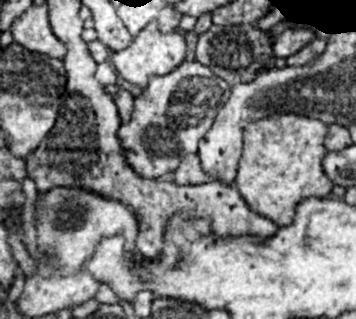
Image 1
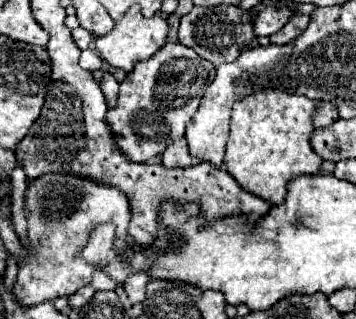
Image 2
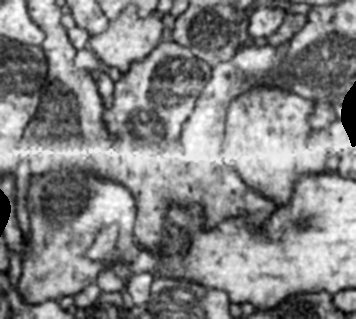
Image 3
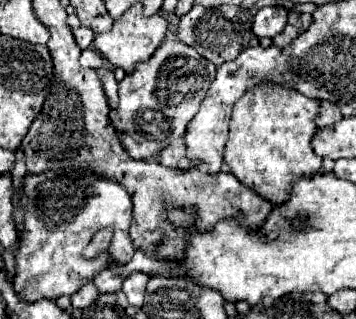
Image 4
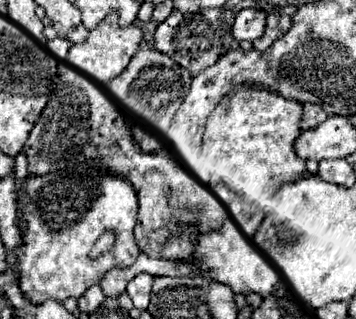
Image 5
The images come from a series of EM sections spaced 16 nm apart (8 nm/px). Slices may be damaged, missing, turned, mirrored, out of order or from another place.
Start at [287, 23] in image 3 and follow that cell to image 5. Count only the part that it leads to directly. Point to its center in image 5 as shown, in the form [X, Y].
[277, 24]

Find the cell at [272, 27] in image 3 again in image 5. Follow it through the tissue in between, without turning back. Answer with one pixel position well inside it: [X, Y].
[250, 25]

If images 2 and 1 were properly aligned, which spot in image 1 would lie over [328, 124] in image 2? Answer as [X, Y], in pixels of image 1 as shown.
[341, 148]

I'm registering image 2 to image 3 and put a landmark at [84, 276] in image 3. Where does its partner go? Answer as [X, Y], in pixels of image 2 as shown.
[79, 276]

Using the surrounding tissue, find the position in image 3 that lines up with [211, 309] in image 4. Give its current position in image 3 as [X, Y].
[216, 309]

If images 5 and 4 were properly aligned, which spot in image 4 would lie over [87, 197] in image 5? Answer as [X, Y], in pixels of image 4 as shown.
[83, 195]

